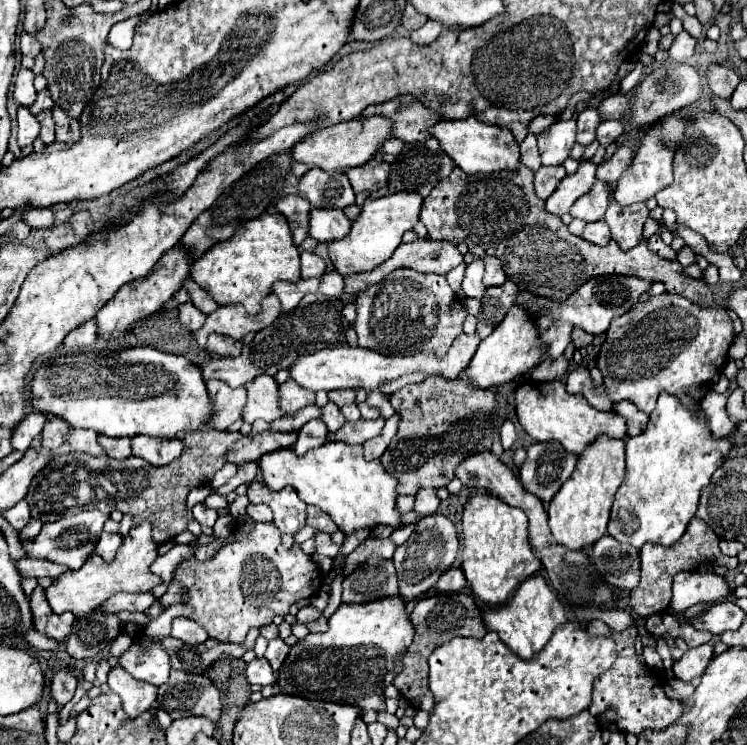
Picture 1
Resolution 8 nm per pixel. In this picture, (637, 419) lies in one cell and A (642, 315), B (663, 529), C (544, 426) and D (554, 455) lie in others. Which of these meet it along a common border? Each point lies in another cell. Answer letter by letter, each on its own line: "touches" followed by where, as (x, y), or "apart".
A: touches (633, 404)
B: touches (641, 431)
C: touches (624, 420)
D: apart

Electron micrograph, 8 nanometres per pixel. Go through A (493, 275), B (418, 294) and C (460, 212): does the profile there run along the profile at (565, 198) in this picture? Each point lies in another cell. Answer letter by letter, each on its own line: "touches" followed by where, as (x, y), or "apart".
A: apart
B: apart
C: touches (549, 211)

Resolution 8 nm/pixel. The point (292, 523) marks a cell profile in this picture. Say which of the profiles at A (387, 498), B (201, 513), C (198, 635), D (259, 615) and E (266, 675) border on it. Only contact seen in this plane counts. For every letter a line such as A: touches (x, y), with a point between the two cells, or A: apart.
A: touches (282, 489)
B: apart
C: apart
D: touches (277, 527)
E: apart

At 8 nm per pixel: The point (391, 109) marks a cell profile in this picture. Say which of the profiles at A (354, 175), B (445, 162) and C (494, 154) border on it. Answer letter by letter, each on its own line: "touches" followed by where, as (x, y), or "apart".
A: apart
B: touches (418, 141)
C: touches (432, 125)

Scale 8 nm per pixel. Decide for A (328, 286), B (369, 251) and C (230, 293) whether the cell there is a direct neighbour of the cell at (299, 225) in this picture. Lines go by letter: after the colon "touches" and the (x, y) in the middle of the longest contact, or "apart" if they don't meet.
A: apart
B: apart
C: touches (288, 225)

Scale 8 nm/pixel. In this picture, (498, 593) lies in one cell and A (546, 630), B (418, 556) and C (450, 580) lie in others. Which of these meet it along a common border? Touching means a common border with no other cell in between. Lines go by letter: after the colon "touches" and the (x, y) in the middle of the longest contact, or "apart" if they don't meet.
A: touches (512, 593)
B: touches (460, 542)
C: touches (463, 574)

